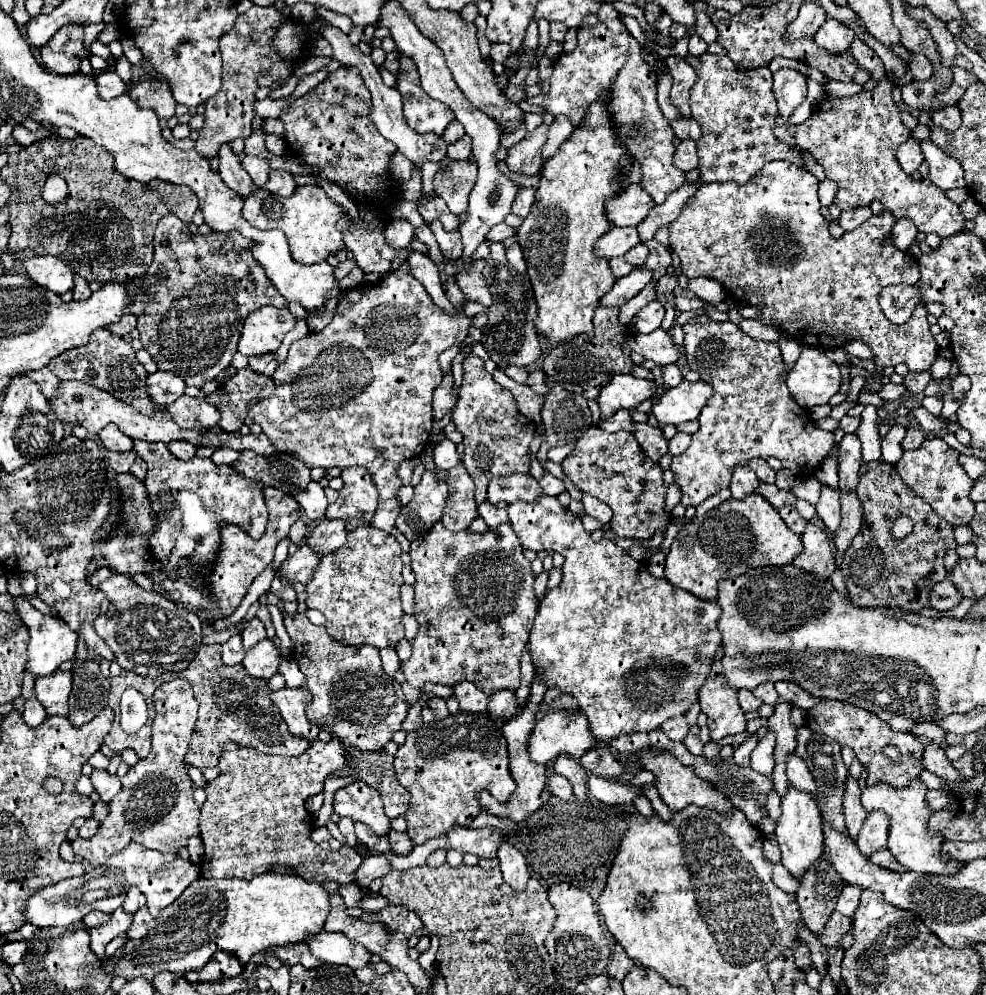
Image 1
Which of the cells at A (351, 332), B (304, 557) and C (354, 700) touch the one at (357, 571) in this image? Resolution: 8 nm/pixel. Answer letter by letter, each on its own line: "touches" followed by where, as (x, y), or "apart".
A: touches (379, 529)
B: touches (315, 570)
C: touches (348, 644)

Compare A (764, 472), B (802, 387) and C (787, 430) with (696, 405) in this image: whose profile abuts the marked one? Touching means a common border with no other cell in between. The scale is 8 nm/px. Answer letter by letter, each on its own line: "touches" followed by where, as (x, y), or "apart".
A: apart
B: apart
C: touches (711, 395)

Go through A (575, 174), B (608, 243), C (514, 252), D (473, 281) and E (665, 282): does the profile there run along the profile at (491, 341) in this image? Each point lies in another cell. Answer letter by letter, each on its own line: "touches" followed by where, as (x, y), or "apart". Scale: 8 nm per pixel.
A: touches (535, 302)
B: apart
C: touches (510, 264)
D: touches (486, 284)
E: apart

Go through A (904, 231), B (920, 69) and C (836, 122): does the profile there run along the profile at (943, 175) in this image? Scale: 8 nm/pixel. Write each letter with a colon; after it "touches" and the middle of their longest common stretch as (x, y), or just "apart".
A: apart
B: apart
C: touches (937, 185)

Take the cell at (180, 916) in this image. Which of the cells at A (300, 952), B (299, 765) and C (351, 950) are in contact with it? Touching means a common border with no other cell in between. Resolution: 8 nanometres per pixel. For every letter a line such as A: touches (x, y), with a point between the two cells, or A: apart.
A: touches (286, 944)
B: touches (234, 877)
C: touches (312, 934)

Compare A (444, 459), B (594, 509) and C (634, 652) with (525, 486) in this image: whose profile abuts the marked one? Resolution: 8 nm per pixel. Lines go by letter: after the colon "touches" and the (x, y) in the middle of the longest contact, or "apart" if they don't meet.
A: apart
B: apart
C: touches (526, 500)

